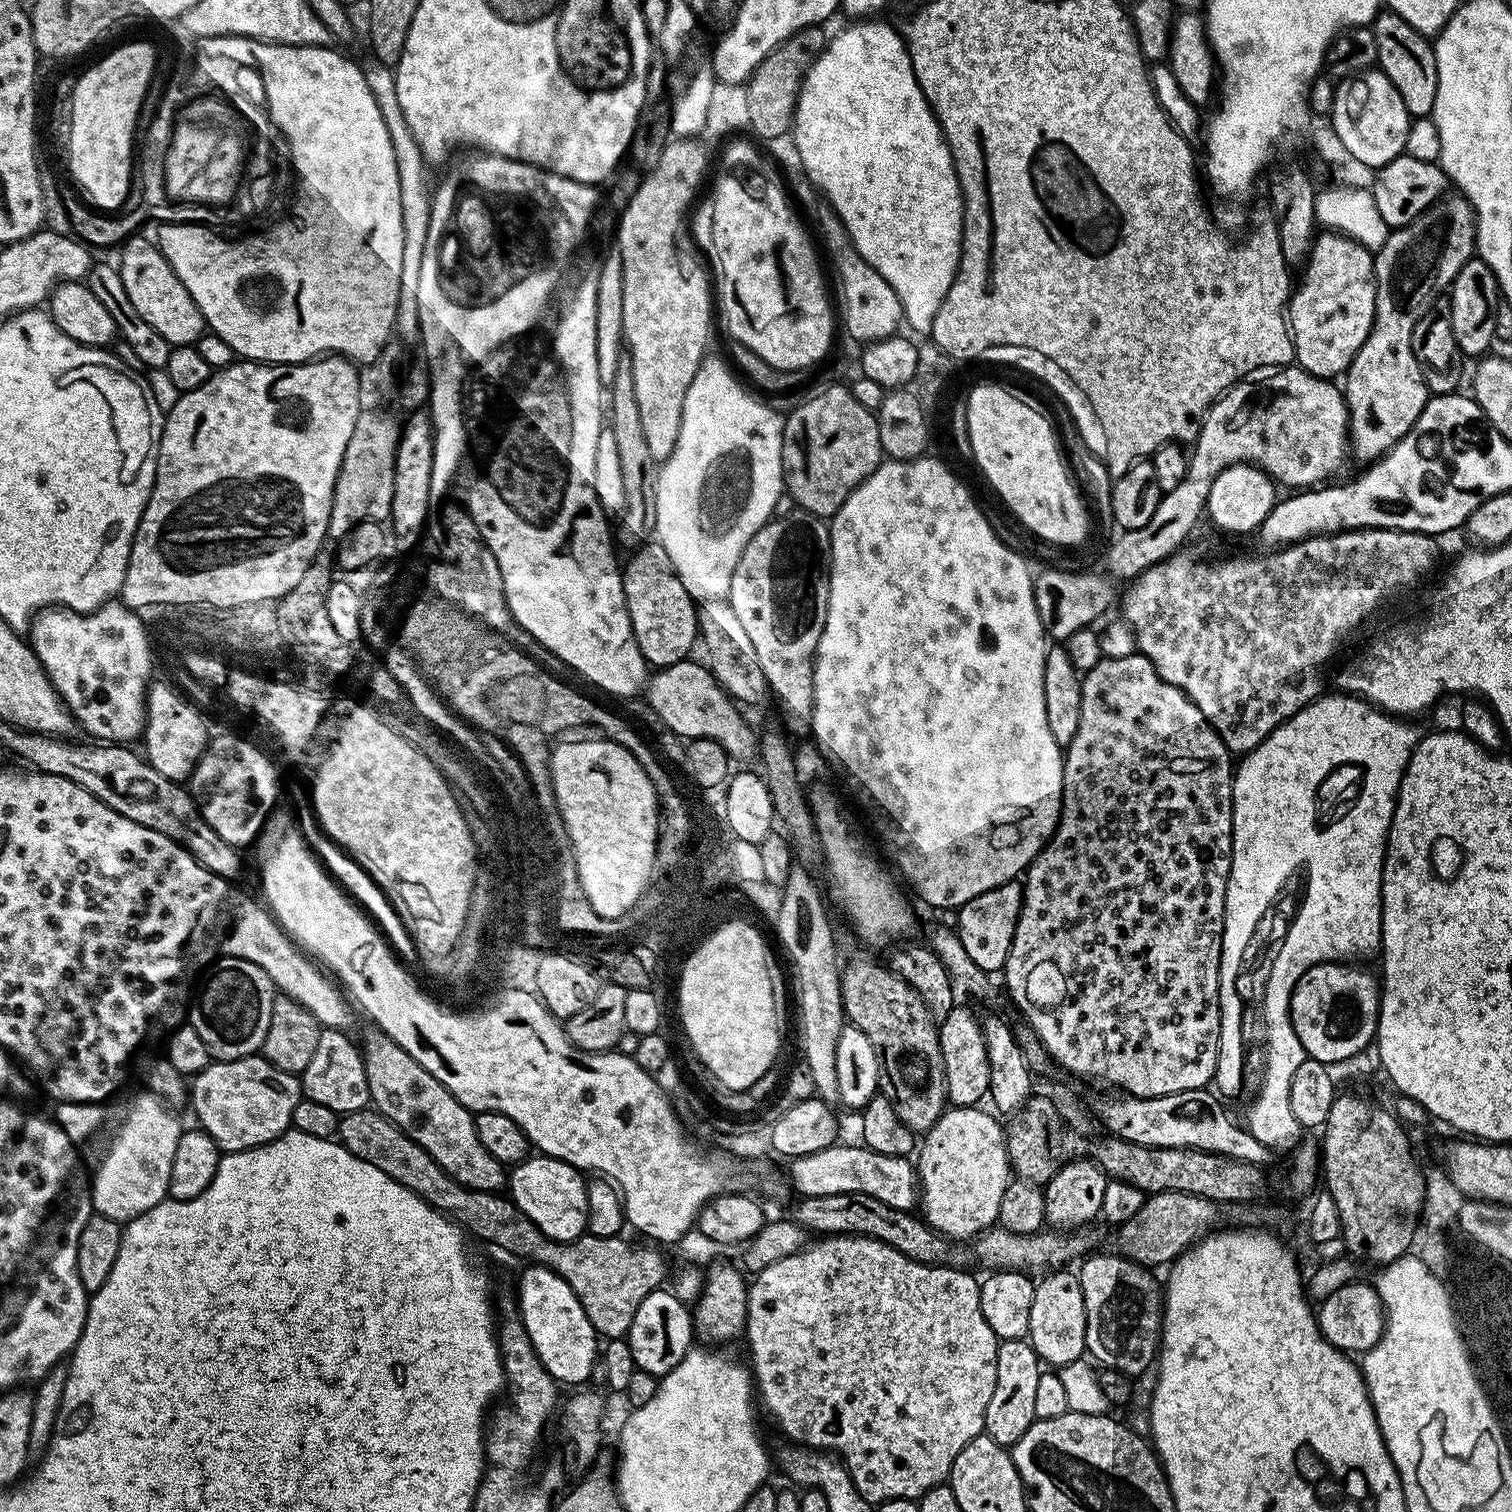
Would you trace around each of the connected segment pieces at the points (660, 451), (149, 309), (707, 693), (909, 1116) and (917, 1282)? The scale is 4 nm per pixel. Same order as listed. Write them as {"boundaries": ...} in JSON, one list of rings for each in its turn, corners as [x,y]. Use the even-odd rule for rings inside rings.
{"boundaries":[[[[672,138],[662,150],[662,158],[645,176],[644,181],[636,188],[636,193],[628,200],[624,213],[620,216],[620,225],[616,228],[615,247],[619,249],[622,260],[622,326],[623,343],[626,350],[632,356],[632,369],[634,370],[634,395],[638,398],[638,411],[642,418],[642,431],[646,437],[646,443],[650,450],[650,458],[653,462],[663,462],[674,454],[674,446],[678,446],[678,430],[682,430],[682,406],[686,402],[686,390],[690,390],[690,382],[694,382],[694,374],[698,366],[704,361],[708,348],[708,335],[712,332],[712,300],[708,297],[708,272],[704,269],[704,260],[688,233],[688,211],[704,184],[704,175],[709,175],[708,152],[700,145],[696,138]]],[[[144,234],[130,236],[119,249],[118,267],[122,286],[126,286],[126,295],[140,317],[150,322],[150,326],[154,326],[154,330],[158,330],[158,334],[162,334],[168,344],[195,345],[206,331],[202,310],[198,310],[194,298],[190,298],[190,290],[182,286],[178,274],[174,274],[170,262],[166,262],[159,247],[149,237],[148,240]]],[[[692,658],[685,659],[678,664],[672,664],[668,668],[659,669],[655,673],[652,685],[648,688],[648,700],[652,703],[654,711],[660,715],[660,720],[672,732],[677,732],[683,738],[694,740],[713,740],[724,747],[729,757],[744,760],[747,756],[755,757],[758,752],[758,736],[750,725],[744,721],[744,716],[739,712],[737,705],[731,696],[720,686],[719,682],[712,675],[711,671],[702,663],[695,664]]],[[[868,956],[847,961],[840,974],[840,1000],[851,1027],[862,1030],[874,1046],[880,1067],[879,1095],[894,1106],[894,1114],[912,1133],[923,1134],[938,1122],[948,1104],[940,1029],[918,993],[891,968],[880,964]]],[[[824,1236],[817,1242],[809,1243],[798,1254],[790,1254],[790,1258],[782,1258],[782,1262],[774,1262],[774,1266],[766,1266],[761,1272],[755,1273],[754,1279],[748,1285],[748,1327],[746,1329],[746,1341],[748,1340],[748,1352],[752,1355],[750,1372],[754,1377],[754,1388],[758,1393],[758,1400],[768,1407],[770,1415],[776,1419],[776,1424],[789,1436],[791,1443],[796,1446],[823,1450],[829,1454],[835,1454],[843,1458],[842,1463],[848,1469],[854,1486],[865,1496],[871,1504],[877,1506],[884,1504],[887,1500],[894,1498],[906,1498],[907,1500],[919,1501],[926,1490],[945,1483],[952,1475],[952,1463],[962,1454],[962,1450],[975,1436],[984,1432],[984,1419],[986,1418],[986,1406],[990,1406],[990,1394],[994,1394],[994,1382],[996,1381],[996,1355],[1000,1349],[1000,1341],[996,1339],[994,1330],[990,1330],[990,1322],[982,1318],[982,1306],[980,1305],[980,1280],[972,1277],[968,1270],[961,1270],[953,1266],[937,1266],[934,1264],[919,1264],[906,1254],[886,1246],[886,1242],[878,1242],[869,1236]]]]}

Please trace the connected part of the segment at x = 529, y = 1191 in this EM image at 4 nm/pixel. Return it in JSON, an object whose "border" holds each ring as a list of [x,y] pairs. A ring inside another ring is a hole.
{"border":[[[543,1154],[529,1155],[528,1159],[515,1165],[506,1180],[512,1187],[510,1198],[520,1207],[520,1213],[542,1234],[552,1240],[576,1240],[585,1235],[586,1222],[586,1180],[577,1169],[565,1160],[556,1160]]]}

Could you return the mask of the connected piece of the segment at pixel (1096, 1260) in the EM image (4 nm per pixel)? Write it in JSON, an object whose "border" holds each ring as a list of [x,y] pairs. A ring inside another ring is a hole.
{"border":[[[1089,1255],[1079,1265],[1081,1268],[1078,1268],[1082,1298],[1086,1306],[1084,1347],[1087,1355],[1104,1368],[1113,1368],[1133,1378],[1143,1377],[1144,1372],[1157,1363],[1162,1347],[1161,1285],[1156,1285],[1156,1280],[1152,1277],[1155,1275],[1149,1269],[1126,1259],[1125,1256],[1096,1255]]]}

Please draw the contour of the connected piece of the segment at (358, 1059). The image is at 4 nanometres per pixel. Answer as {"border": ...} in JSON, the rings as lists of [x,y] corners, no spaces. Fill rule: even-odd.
{"border":[[[336,1028],[323,1029],[318,1038],[318,1046],[314,1050],[314,1058],[310,1058],[310,1066],[302,1073],[302,1092],[307,1099],[322,1102],[322,1106],[330,1106],[338,1114],[357,1112],[369,1107],[372,1095],[364,1069],[364,1057],[361,1049],[351,1040],[348,1032],[339,1032]]]}

